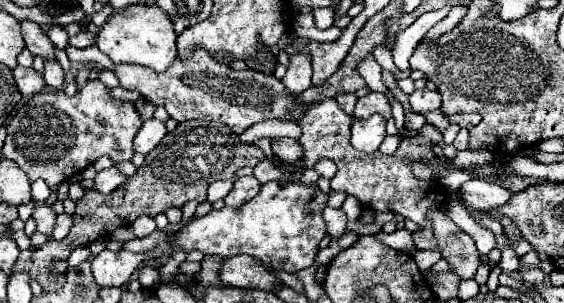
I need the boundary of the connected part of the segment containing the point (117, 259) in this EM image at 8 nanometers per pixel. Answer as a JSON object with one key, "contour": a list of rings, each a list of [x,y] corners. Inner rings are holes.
{"contour":[[[103,249],[95,255],[91,269],[93,277],[101,287],[121,287],[129,281],[129,277],[139,269],[145,261],[145,253],[131,253],[131,251],[109,251]]]}

